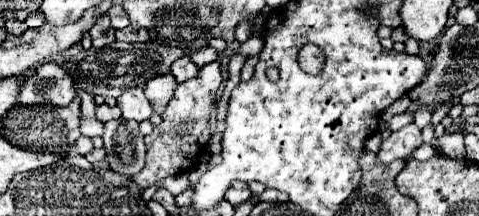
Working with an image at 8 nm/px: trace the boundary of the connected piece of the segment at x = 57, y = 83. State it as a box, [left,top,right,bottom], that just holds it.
[16,63,76,107]

